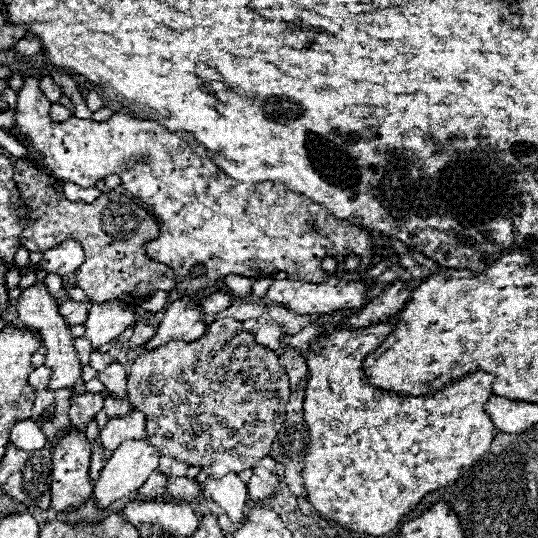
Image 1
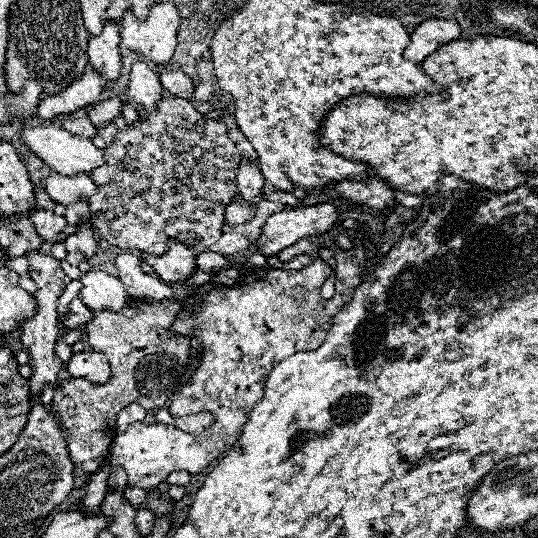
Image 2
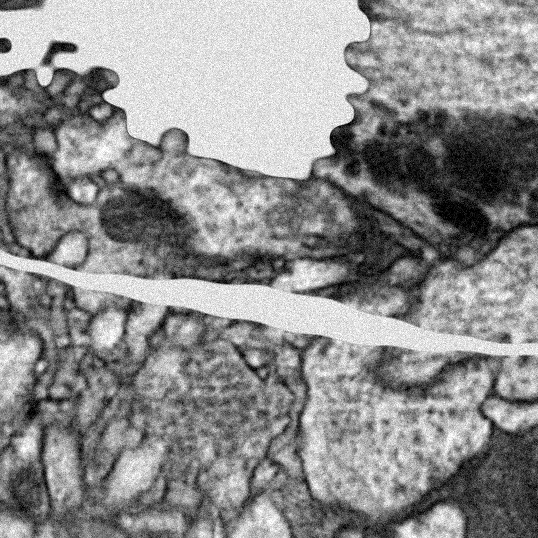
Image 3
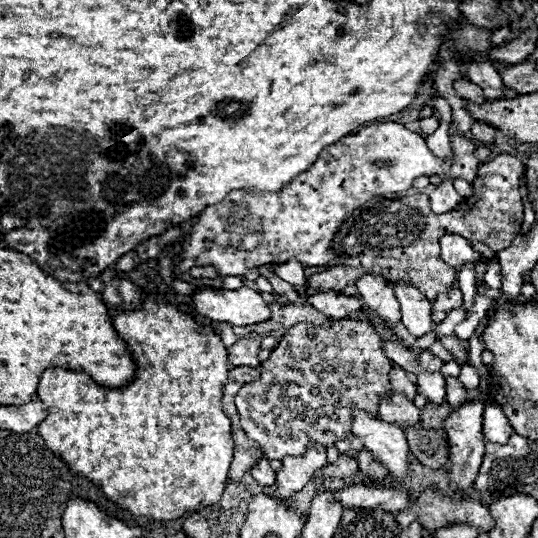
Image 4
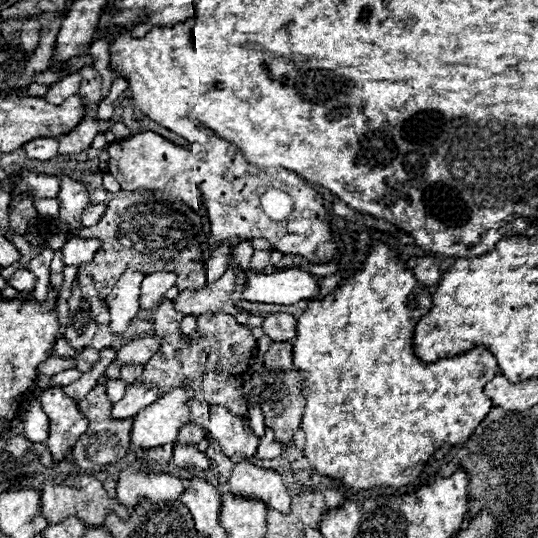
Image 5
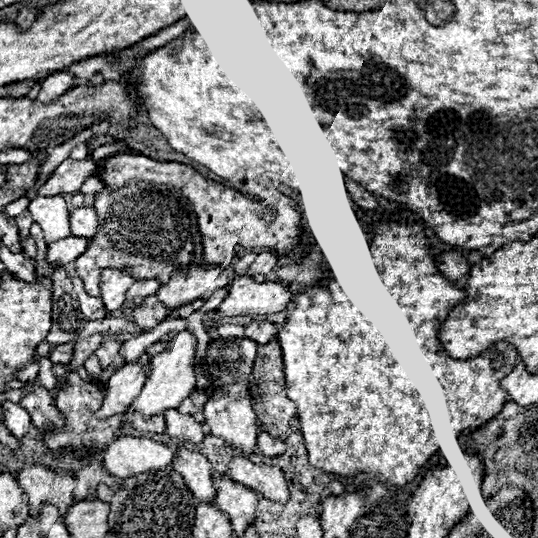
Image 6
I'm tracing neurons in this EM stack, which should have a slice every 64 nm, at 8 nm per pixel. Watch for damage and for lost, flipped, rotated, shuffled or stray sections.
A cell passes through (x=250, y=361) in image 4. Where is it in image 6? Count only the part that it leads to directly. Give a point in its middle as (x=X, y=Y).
(x=261, y=332)

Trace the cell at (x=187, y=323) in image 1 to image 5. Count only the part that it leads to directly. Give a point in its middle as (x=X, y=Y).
(x=190, y=302)

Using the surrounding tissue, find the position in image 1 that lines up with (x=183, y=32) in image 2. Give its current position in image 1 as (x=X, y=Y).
(x=289, y=520)

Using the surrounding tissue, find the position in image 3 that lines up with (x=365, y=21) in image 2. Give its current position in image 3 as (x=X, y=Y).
(x=458, y=460)

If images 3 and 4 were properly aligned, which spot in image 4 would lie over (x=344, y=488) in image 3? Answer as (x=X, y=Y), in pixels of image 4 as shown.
(x=186, y=497)

